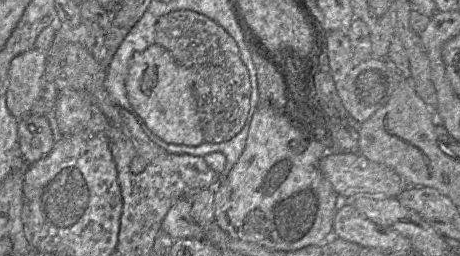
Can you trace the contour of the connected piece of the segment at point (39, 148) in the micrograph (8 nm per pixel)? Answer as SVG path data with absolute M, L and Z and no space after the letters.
M28 114L19 119L18 138L22 159L29 166L49 154L54 146L53 132L46 115Z

